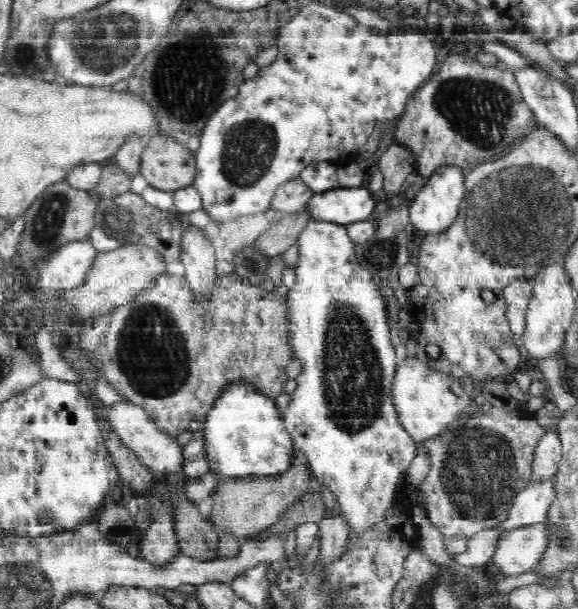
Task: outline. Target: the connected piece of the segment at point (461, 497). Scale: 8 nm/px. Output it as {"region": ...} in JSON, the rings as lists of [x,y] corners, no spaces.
{"region":[[[479,410],[473,414],[471,429],[465,424],[455,431],[449,427],[440,436],[416,445],[417,450],[424,449],[431,459],[429,472],[417,488],[425,497],[429,522],[443,534],[450,556],[465,551],[467,541],[475,533],[497,528],[507,519],[516,495],[533,480],[534,450],[545,433],[545,427],[537,421],[517,413],[495,413],[493,419]]]}

